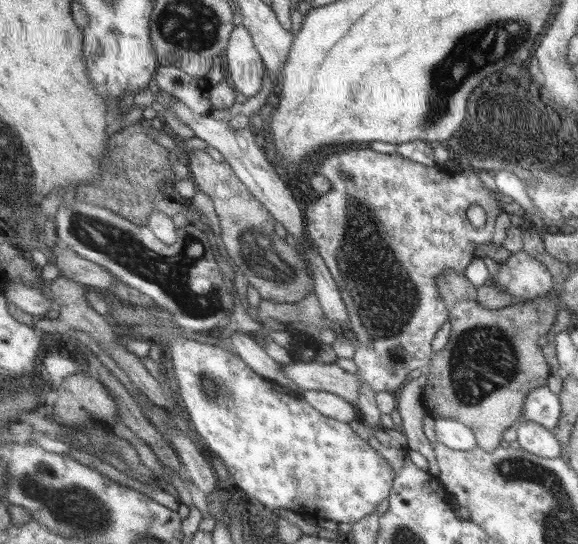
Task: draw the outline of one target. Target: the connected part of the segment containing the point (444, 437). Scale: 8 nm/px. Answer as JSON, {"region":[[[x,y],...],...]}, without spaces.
{"region":[[[435,419],[435,430],[438,441],[452,450],[469,451],[478,446],[478,439],[471,427],[456,419]]]}

